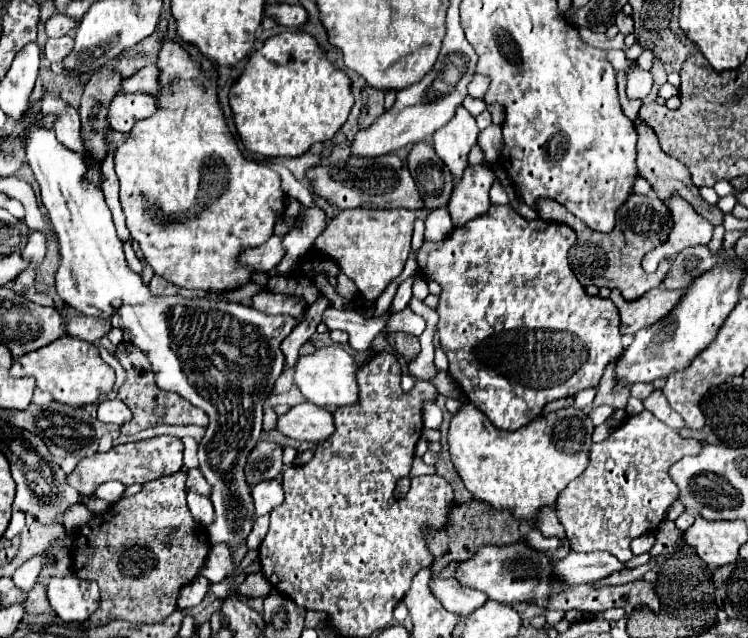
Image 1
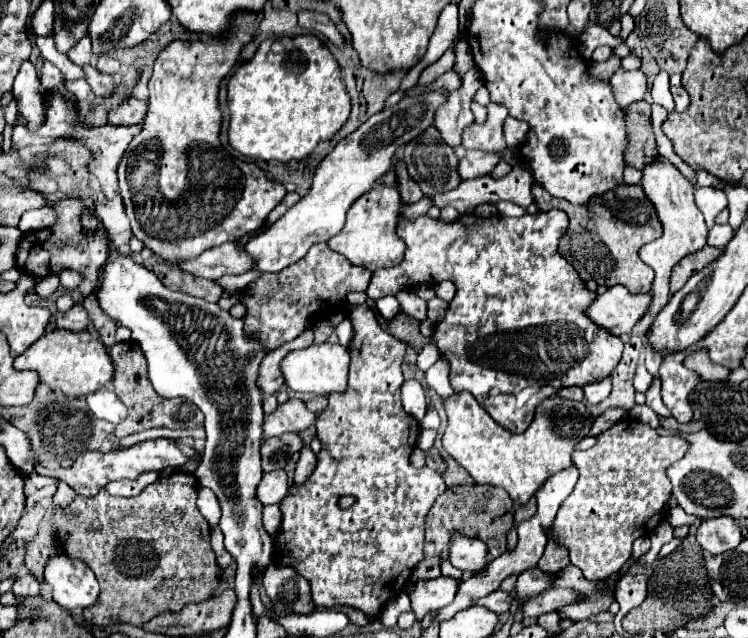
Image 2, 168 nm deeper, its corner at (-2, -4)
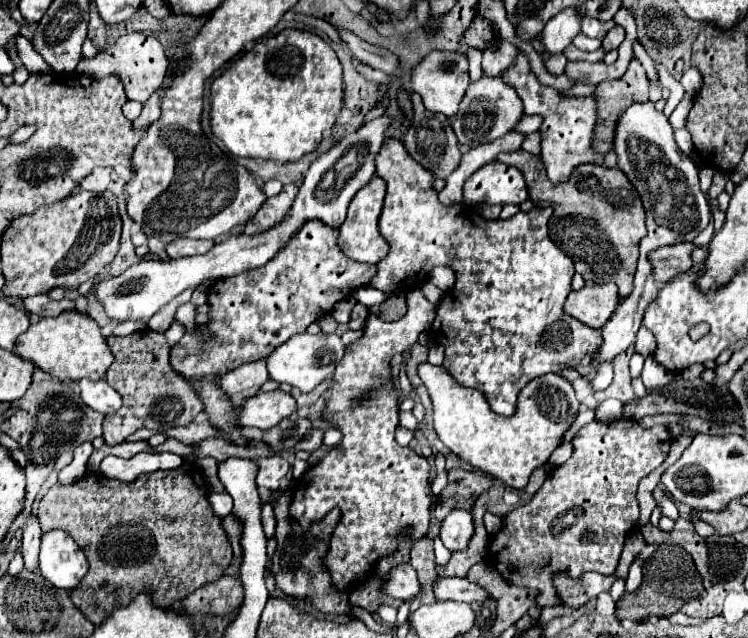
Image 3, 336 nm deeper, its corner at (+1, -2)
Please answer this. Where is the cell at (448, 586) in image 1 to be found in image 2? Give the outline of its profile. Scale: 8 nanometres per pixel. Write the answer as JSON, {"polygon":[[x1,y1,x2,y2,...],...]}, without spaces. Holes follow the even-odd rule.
{"polygon":[[436,578,436,580,416,580,414,588,408,590,408,586,404,586,404,592,408,594,410,602,412,602,412,610,416,614,416,620,420,622,426,612,430,610,440,610,446,604,450,604,458,592,458,580,454,578]]}

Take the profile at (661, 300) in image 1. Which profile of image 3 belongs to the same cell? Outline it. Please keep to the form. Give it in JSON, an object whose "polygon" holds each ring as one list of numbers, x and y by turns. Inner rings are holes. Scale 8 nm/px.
{"polygon":[[613,282,603,286,585,286,583,290,573,290,569,294,565,300,565,312,591,328,603,328,621,300,623,298]]}

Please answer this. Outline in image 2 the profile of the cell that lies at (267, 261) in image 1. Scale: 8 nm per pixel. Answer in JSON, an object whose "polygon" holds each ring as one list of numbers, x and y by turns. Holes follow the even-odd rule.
{"polygon":[[224,242,212,250,204,250,200,258,192,258,190,262,176,262,176,266,182,268,184,272,208,280,216,280,224,274,248,272,252,264,254,264,252,258,234,242]]}

